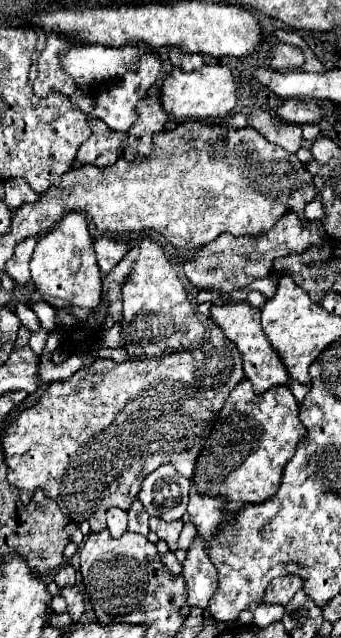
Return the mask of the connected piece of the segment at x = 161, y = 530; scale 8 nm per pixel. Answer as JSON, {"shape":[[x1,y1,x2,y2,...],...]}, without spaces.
{"shape":[[156,516,150,518,150,530,156,532,158,538,164,540,172,552,178,550,178,536,180,536,182,526,184,526,182,520,176,520,176,522,164,522,162,518,156,518]]}

